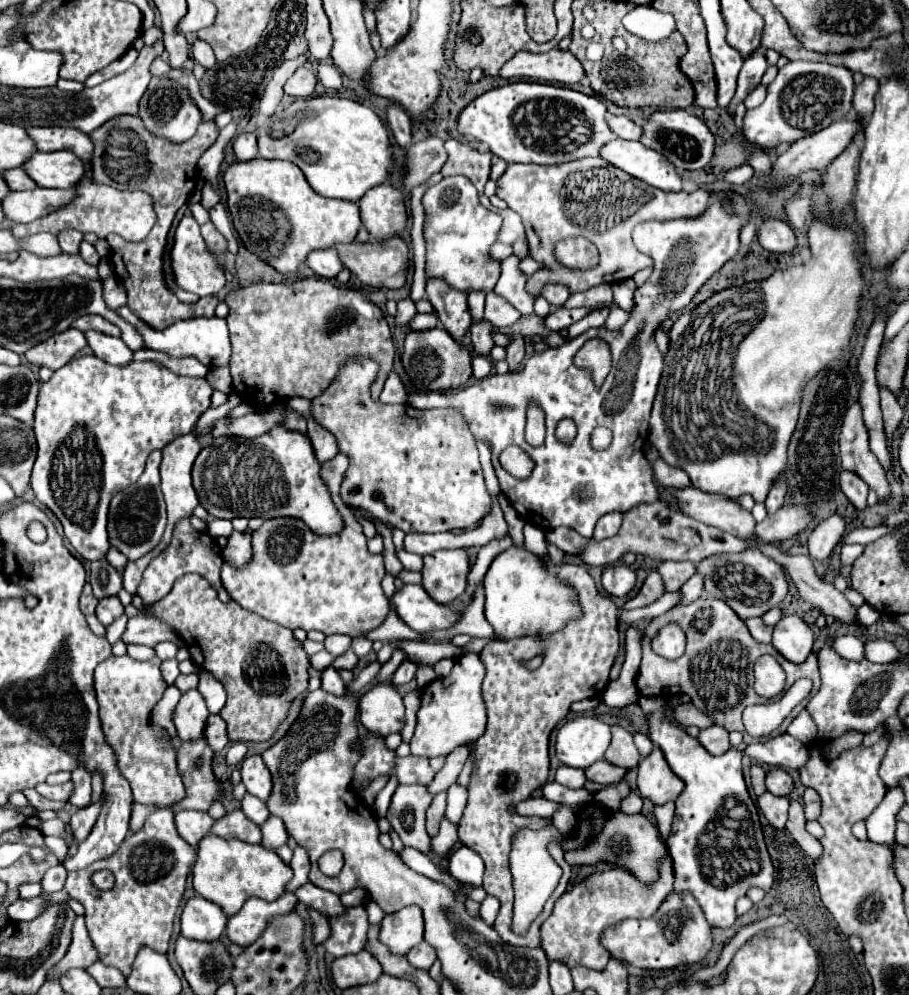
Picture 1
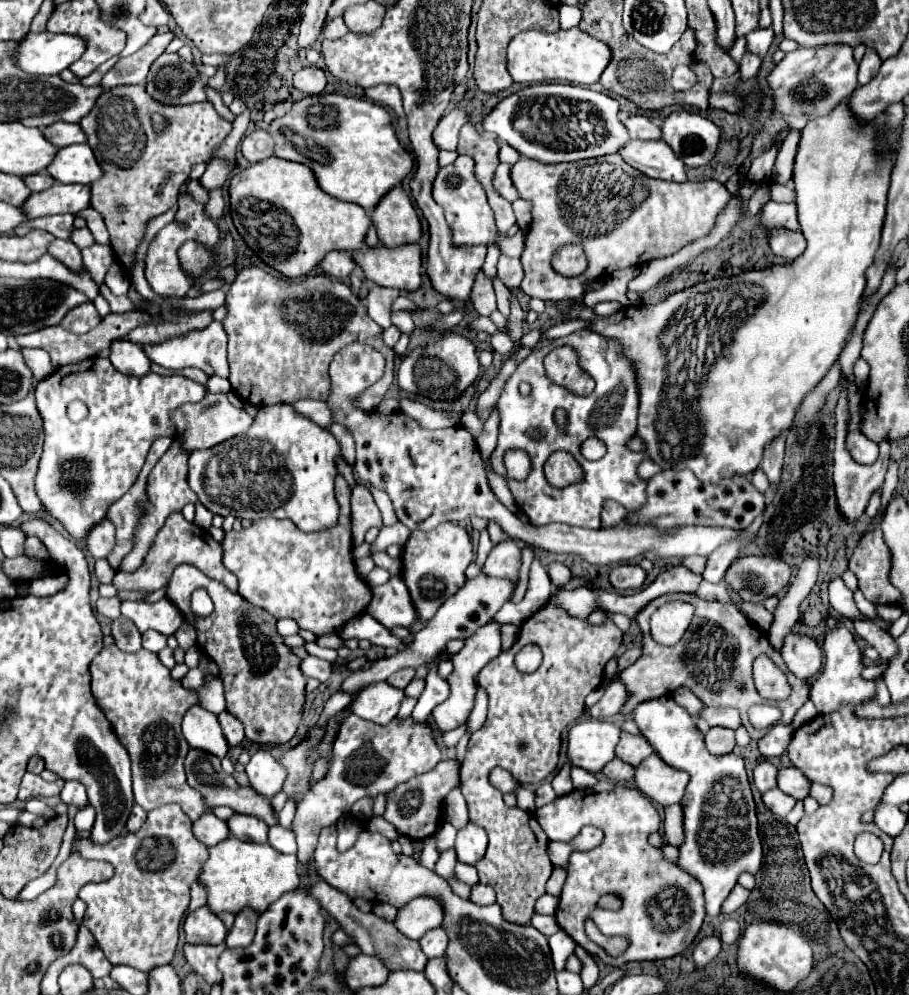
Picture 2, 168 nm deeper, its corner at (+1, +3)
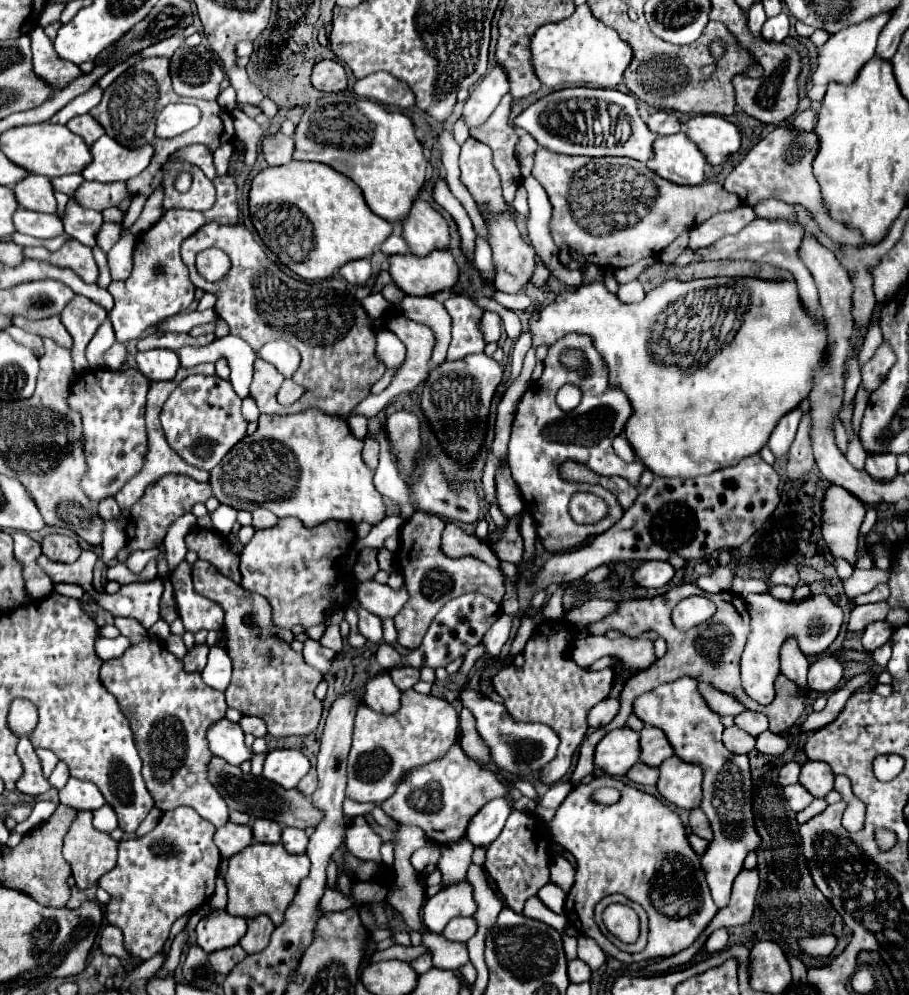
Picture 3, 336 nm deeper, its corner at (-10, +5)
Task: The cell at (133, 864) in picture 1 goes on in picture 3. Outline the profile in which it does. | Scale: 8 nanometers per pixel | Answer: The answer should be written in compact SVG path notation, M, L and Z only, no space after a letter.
M177 807L161 815L157 827L143 837L121 841L119 843L119 859L115 869L105 873L99 879L99 887L111 895L111 901L105 905L105 917L109 925L115 925L123 931L125 949L143 961L155 957L163 951L163 945L169 937L169 929L173 921L177 921L187 911L209 901L215 891L217 867L221 861L219 849L213 843L215 827L207 823L207 819L199 817L191 807Z

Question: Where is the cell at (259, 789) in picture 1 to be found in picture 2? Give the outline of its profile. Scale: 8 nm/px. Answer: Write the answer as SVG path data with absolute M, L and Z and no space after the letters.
M258 751L252 755L250 763L246 765L246 775L250 785L268 799L272 799L282 789L286 779L284 767L268 751Z

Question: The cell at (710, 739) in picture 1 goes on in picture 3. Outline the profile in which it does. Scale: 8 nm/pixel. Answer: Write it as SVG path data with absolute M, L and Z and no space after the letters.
M733 725L723 731L723 745L733 753L749 753L751 749L755 749L755 737L743 733L743 729Z

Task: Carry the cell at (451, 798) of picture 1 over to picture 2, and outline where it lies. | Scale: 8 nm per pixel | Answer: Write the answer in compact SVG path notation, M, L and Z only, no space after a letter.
M444 821L436 833L436 847L438 847L438 853L444 853L448 849L454 849L454 839L456 839L456 829Z

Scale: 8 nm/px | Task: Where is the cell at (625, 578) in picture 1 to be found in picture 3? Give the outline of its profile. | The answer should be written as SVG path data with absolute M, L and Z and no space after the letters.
M643 561L633 571L633 581L641 587L663 587L671 581L675 569L667 561Z

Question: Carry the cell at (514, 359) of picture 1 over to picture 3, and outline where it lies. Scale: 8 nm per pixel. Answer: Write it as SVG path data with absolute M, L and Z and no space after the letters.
M489 217L487 229L489 229L489 245L493 249L495 271L497 271L497 279L493 285L503 293L511 293L511 295L525 293L535 273L535 249L521 239L519 229L509 217Z

